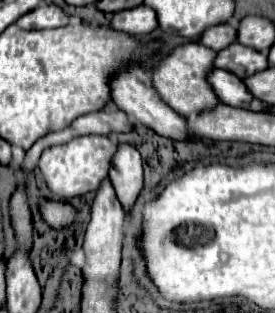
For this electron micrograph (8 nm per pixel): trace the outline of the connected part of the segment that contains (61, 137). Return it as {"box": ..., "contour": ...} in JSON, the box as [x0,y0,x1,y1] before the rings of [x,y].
{"box":[21,108,133,176],"contour":[[[119,108],[115,110],[97,110],[91,114],[83,114],[79,118],[75,118],[65,130],[61,132],[51,132],[43,138],[39,138],[27,152],[25,152],[25,160],[21,164],[21,170],[25,176],[29,176],[35,166],[37,160],[41,156],[43,150],[55,146],[55,144],[65,144],[69,140],[73,140],[75,136],[83,136],[83,134],[117,134],[117,132],[129,132],[133,128],[133,124],[127,120],[127,114]]]}

